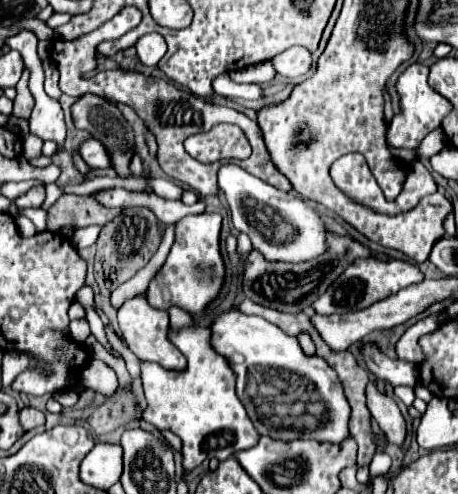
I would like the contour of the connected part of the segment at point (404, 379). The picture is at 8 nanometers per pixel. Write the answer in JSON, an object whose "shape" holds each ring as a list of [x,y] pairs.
{"shape":[[[366,346],[364,348],[364,360],[368,364],[368,370],[376,378],[382,378],[392,386],[416,388],[420,384],[418,364],[410,364],[406,360],[390,360],[378,350],[378,346]]]}

